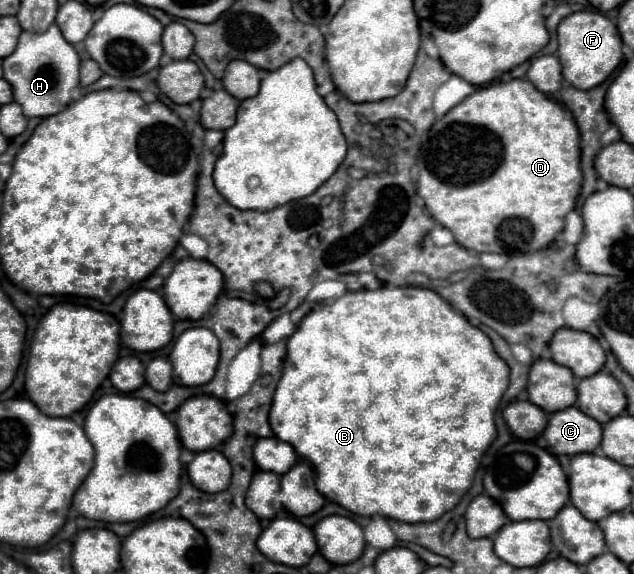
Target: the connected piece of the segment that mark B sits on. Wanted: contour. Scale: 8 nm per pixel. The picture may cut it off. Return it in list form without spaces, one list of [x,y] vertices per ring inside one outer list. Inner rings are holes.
[[[383,286],[379,290],[345,292],[333,304],[323,304],[317,310],[311,310],[299,322],[295,334],[287,340],[285,364],[287,368],[283,366],[283,376],[277,384],[269,412],[269,422],[275,436],[291,444],[295,452],[313,466],[315,486],[325,498],[359,516],[379,514],[399,522],[431,522],[459,504],[461,496],[471,488],[483,452],[497,436],[493,416],[503,392],[509,386],[509,366],[495,354],[491,340],[479,328],[471,326],[467,318],[439,294],[415,286]]]

